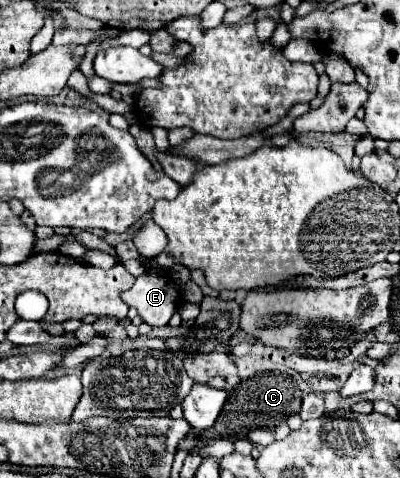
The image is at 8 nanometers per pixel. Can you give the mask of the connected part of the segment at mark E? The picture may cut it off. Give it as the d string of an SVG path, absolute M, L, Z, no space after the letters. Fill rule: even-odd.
M145 273L135 279L135 285L129 291L123 291L121 299L129 307L135 307L145 323L161 327L169 323L177 309L179 287L163 275Z

